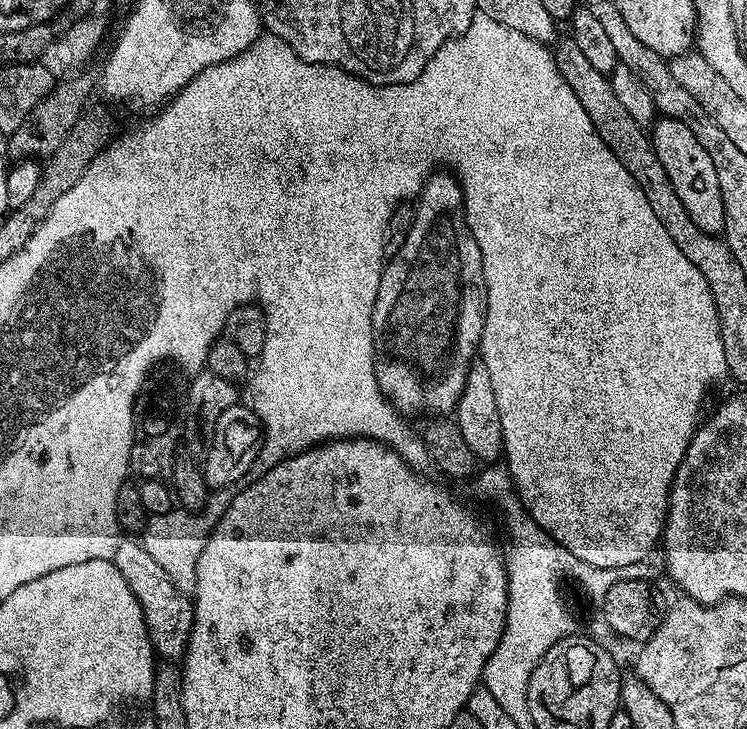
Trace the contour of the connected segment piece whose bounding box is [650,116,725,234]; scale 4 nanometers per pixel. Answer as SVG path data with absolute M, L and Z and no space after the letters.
M660 116L651 125L650 139L654 154L658 154L658 162L662 162L662 167L670 178L670 186L674 186L674 194L678 194L682 206L686 206L686 214L690 214L694 226L713 234L723 233L725 211L722 210L718 174L714 170L710 154L706 154L706 149L698 143L698 138L694 138L694 133L683 122L678 122L678 118Z

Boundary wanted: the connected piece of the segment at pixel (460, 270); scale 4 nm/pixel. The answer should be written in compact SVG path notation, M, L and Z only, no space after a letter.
M437 171L429 176L424 187L420 189L418 203L415 205L414 222L410 226L410 234L406 234L406 242L402 242L402 250L398 250L398 254L390 257L384 265L384 271L380 274L378 298L372 315L372 341L376 347L378 386L385 398L395 406L396 411L404 418L411 418L410 416L436 418L441 414L455 413L456 401L464 389L464 377L474 363L474 350L479 349L480 346L482 317L486 314L486 306L488 305L488 291L480 275L480 251L478 246L472 243L472 235L464 222L464 191L458 187L455 179L449 176L448 180L447 175L449 176L447 171Z

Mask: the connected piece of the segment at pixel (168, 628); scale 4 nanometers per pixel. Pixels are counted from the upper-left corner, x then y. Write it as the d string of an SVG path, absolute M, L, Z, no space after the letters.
M122 538L118 542L118 550L114 550L112 563L118 574L126 578L126 586L138 598L144 611L144 621L148 627L148 636L152 639L152 646L156 655L164 662L180 662L184 659L184 652L190 642L190 630L194 626L194 606L189 593L178 590L174 582L170 582L166 570L146 554L143 543L136 544L132 538Z

